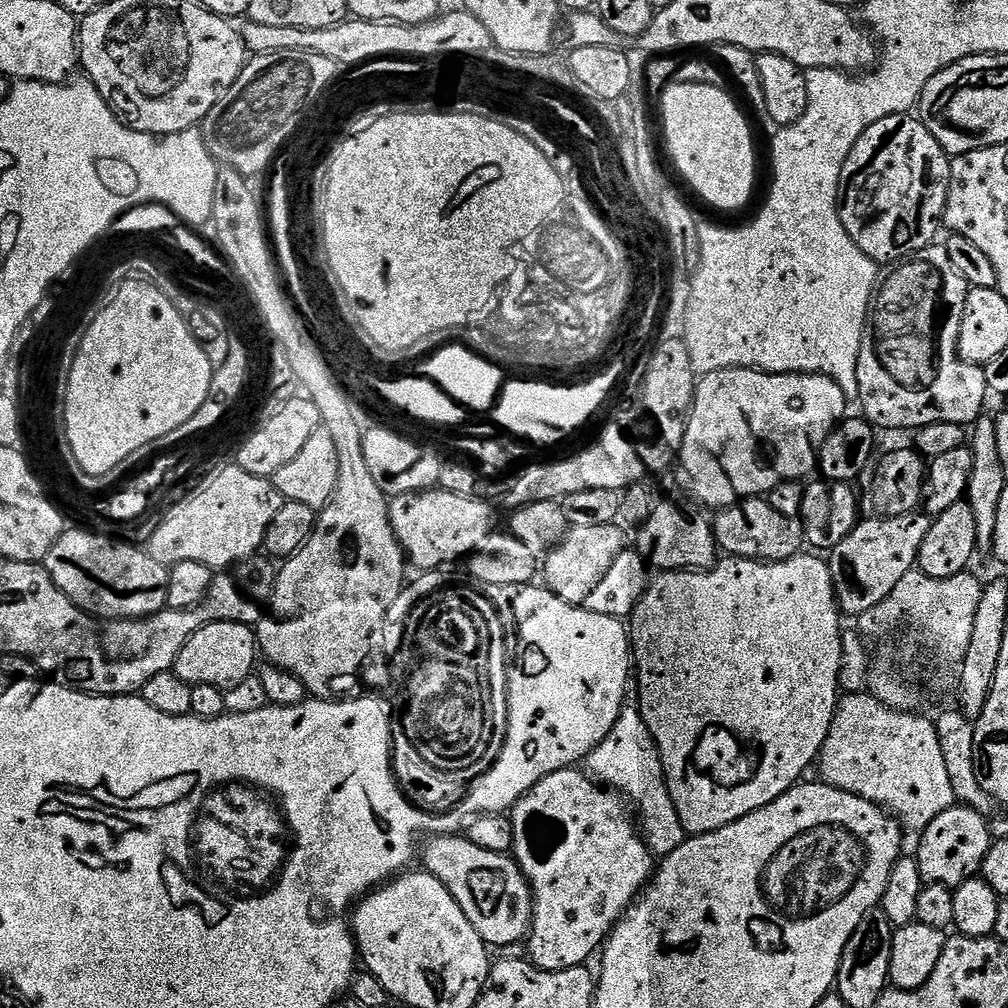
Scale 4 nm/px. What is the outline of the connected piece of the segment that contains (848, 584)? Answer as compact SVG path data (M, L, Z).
M924 512L898 518L874 516L863 519L831 549L828 565L835 586L837 605L843 615L858 618L867 610L881 604L906 574L915 569L920 548L933 519Z

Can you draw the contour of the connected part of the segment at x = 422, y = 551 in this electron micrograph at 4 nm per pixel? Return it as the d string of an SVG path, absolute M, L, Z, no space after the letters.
M439 486L426 492L393 496L388 506L389 520L407 563L421 573L452 566L448 564L455 560L463 561L480 548L497 527L496 512L491 507L494 508L479 495L463 496L445 492Z

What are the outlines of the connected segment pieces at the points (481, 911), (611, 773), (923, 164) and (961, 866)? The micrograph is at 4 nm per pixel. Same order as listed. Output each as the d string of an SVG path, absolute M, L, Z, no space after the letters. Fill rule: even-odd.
M432 834L423 841L422 860L423 856L423 871L450 890L458 906L462 906L462 914L466 914L485 944L498 947L519 944L531 933L532 889L511 855L482 850L482 846L474 846L464 834Z
M625 707L618 722L614 722L610 734L606 734L604 741L588 755L586 772L593 780L627 798L634 808L636 803L638 827L653 857L669 856L671 852L678 850L678 846L684 844L686 839L684 824L680 820L678 810L674 810L658 746L642 718L639 707Z
M915 115L891 116L874 122L854 142L846 166L840 175L840 217L846 234L877 265L895 265L905 256L912 256L918 250L937 243L936 235L942 232L942 221L946 208L946 198L950 190L950 170L952 162L944 147L926 130L926 126Z
M953 806L938 814L938 818L934 818L934 822L930 822L918 836L920 845L914 858L920 867L920 879L925 884L941 884L953 890L962 882L973 879L983 869L986 854L994 843L988 824L989 817L963 806Z

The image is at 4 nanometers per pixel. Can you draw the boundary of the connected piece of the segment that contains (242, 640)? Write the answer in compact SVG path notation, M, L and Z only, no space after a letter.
M215 620L202 626L202 630L192 635L186 646L182 646L174 671L187 684L229 690L238 687L252 671L252 675L257 671L256 656L258 660L256 634L249 625Z

